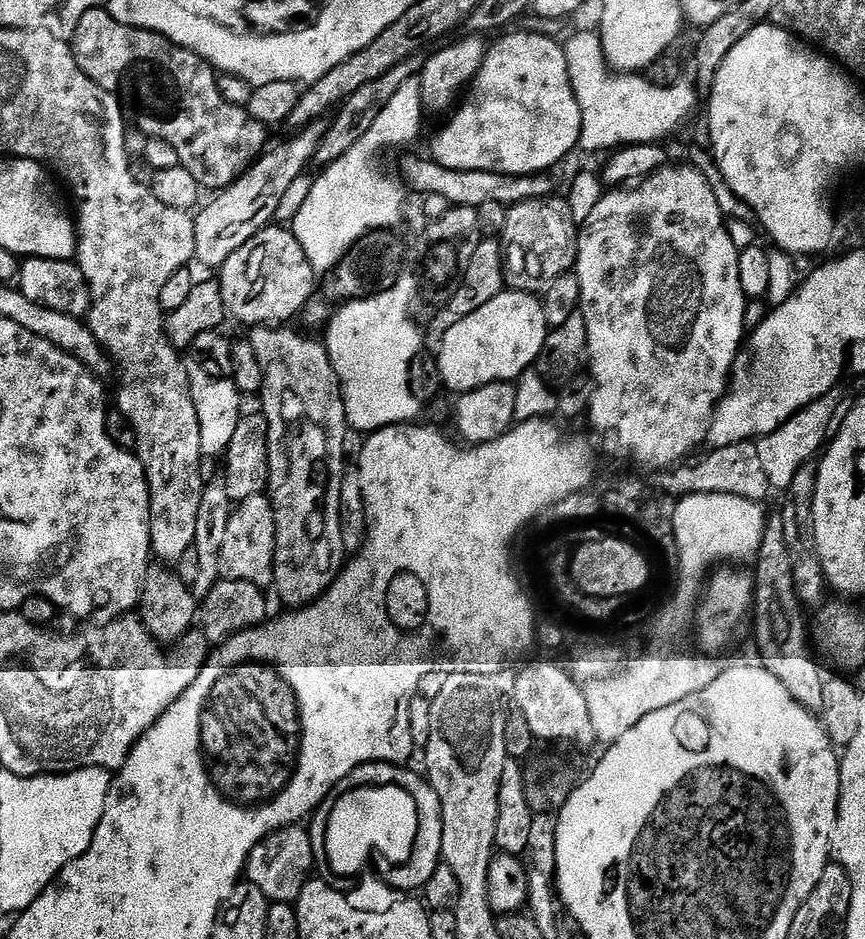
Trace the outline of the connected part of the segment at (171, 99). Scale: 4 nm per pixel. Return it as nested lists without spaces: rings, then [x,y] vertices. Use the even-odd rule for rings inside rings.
[[[101,8],[86,10],[86,14],[82,14],[82,18],[75,21],[74,27],[76,27],[76,33],[70,36],[70,43],[80,69],[83,70],[103,92],[109,94],[115,93],[120,101],[120,106],[127,123],[131,125],[133,129],[144,131],[151,139],[170,142],[170,146],[174,146],[174,150],[178,150],[178,158],[180,159],[182,167],[186,170],[190,170],[190,174],[194,174],[194,178],[200,183],[201,189],[208,190],[208,188],[216,188],[212,190],[223,190],[228,188],[264,155],[266,149],[269,147],[269,129],[265,127],[265,125],[258,123],[258,121],[248,113],[247,108],[239,108],[230,102],[226,102],[222,98],[222,94],[216,85],[216,77],[218,75],[216,69],[213,68],[212,65],[207,64],[198,54],[194,54],[188,48],[178,46],[173,40],[167,40],[162,34],[151,32],[145,28],[136,28],[133,24],[118,22],[110,13]]]

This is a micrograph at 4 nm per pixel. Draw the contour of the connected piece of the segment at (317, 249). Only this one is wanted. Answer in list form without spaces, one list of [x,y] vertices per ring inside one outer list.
[[[392,115],[378,118],[366,138],[358,142],[355,153],[335,165],[332,180],[313,179],[309,198],[290,223],[290,231],[298,238],[302,250],[306,250],[306,258],[310,258],[310,266],[317,274],[339,268],[364,237],[372,232],[395,229],[395,224],[404,216],[405,185],[380,173],[376,155],[387,148],[404,148],[414,143],[420,132],[420,120],[416,116]]]

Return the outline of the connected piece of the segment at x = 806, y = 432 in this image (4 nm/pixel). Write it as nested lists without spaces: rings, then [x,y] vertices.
[[[840,386],[833,388],[832,391],[815,400],[810,406],[806,406],[798,414],[791,416],[778,430],[759,437],[755,441],[759,458],[763,463],[763,469],[766,470],[772,490],[787,489],[797,477],[798,470],[802,469],[802,466],[806,466],[808,461],[811,461],[829,443],[834,421],[841,415],[842,409],[845,407],[842,389],[843,387]]]

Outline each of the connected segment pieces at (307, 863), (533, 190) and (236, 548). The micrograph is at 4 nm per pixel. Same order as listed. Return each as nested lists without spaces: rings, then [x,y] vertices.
[[[304,826],[283,828],[267,838],[248,855],[246,869],[247,883],[258,886],[262,894],[272,904],[295,905],[302,890],[313,879],[316,868],[317,845],[312,844],[312,836]]]
[[[428,158],[406,161],[402,172],[405,185],[418,196],[439,194],[453,207],[479,209],[482,205],[500,204],[509,208],[526,200],[547,199],[553,195],[552,182],[546,174],[515,177],[499,172],[454,171]]]
[[[261,494],[254,498],[239,501],[233,507],[230,527],[226,529],[226,539],[222,545],[220,574],[225,580],[241,580],[253,583],[254,586],[268,590],[272,588],[272,567],[274,566],[274,550],[276,549],[276,511],[272,508],[271,499]]]

